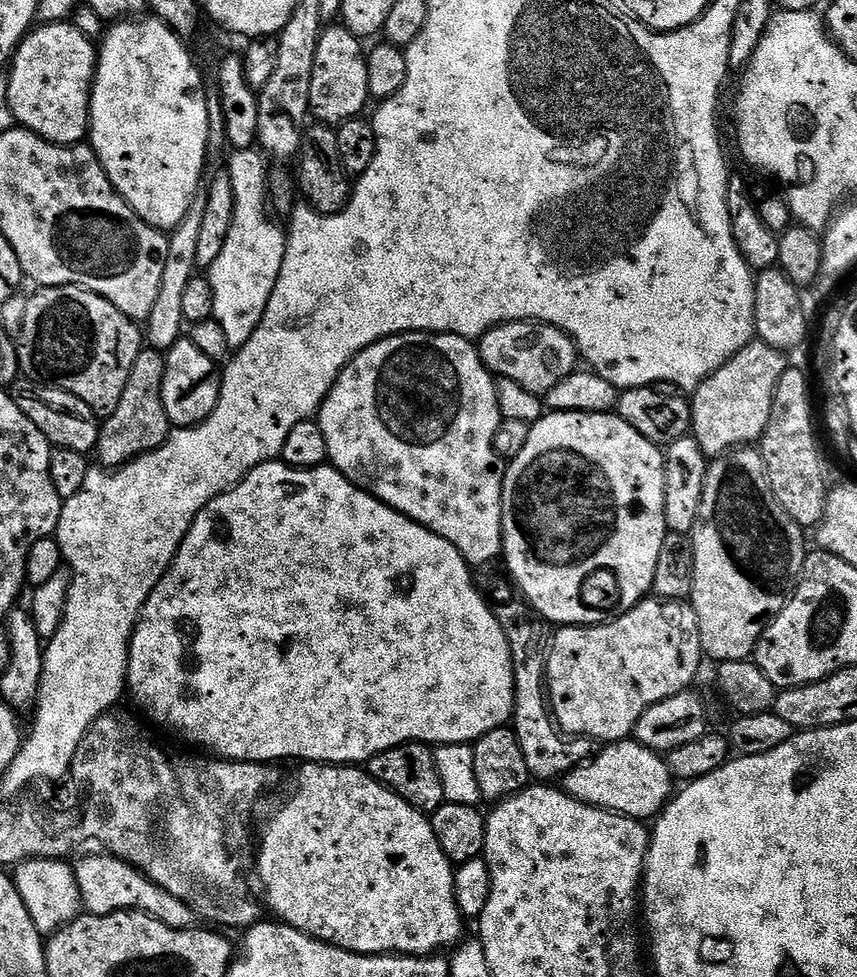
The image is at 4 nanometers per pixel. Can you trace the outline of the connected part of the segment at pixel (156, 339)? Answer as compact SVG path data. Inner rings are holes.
M207 191L197 192L186 218L176 228L171 229L168 236L166 270L162 270L162 286L158 290L158 299L154 301L154 310L150 310L146 321L147 347L167 350L185 335L186 321L182 314L182 302L190 278L198 272L198 237L202 230L202 218L206 215L207 197Z

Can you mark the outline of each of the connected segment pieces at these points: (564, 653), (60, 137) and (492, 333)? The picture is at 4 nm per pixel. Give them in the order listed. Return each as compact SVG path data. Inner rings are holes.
M645 598L641 600L638 606L634 606L626 614L622 614L616 620L610 620L606 624L589 623L588 628L585 626L564 626L559 629L560 632L551 637L548 645L548 661L544 667L546 677L546 700L550 705L550 715L556 722L556 727L569 737L586 736L589 740L597 742L615 742L618 740L627 740L635 733L636 724L642 718L642 714L650 706L654 706L658 702L662 702L666 698L670 698L674 694L683 692L693 687L692 679L696 676L696 671L700 668L700 660L702 661L702 649L700 646L700 631L698 630L698 618L696 611L692 609L691 603L681 602L678 600L666 600L661 602L656 598ZM608 636L616 636L612 640L612 644L616 648L620 648L620 656L616 656L608 664Z
M59 22L59 23L41 23L39 26L33 27L28 35L20 42L20 47L16 49L11 61L10 69L12 73L8 76L8 108L12 111L12 116L17 125L21 128L28 128L34 134L38 134L44 140L49 140L52 144L63 144L65 146L70 144L81 143L89 135L90 121L92 118L92 84L96 81L96 65L98 63L98 48L92 40L83 32L80 27L72 22Z
M513 320L506 324L497 324L479 337L478 347L482 362L493 376L518 382L522 390L541 398L547 397L551 388L558 386L578 368L575 342L571 336L567 336L553 324L541 324L531 320Z

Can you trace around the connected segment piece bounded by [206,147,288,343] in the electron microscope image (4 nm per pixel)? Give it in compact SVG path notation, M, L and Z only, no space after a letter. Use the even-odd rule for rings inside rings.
M255 147L242 148L231 154L233 156L228 160L226 171L234 186L234 222L230 226L230 234L226 234L222 254L214 258L212 267L206 272L214 290L214 318L218 326L222 326L227 343L232 336L247 336L250 339L248 332L254 334L254 330L258 330L258 322L262 322L262 314L266 314L264 300L270 302L288 245L285 229L281 225L279 228L268 217L270 168L264 165L265 157ZM236 296L252 296L252 300L256 300L256 308L252 308L252 300L236 300ZM236 312L240 312L240 316L236 316ZM228 328L232 328L232 332L228 332Z

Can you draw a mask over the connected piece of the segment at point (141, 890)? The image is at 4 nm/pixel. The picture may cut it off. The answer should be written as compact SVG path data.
M111 854L88 856L74 864L77 884L83 896L83 907L93 916L108 916L112 912L145 912L171 928L191 928L197 923L197 913L186 902L174 898L153 884L139 868L134 868Z

